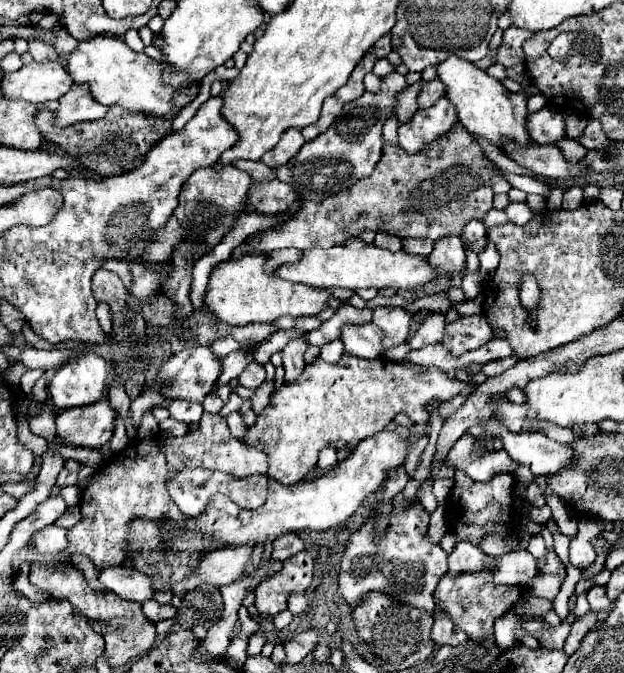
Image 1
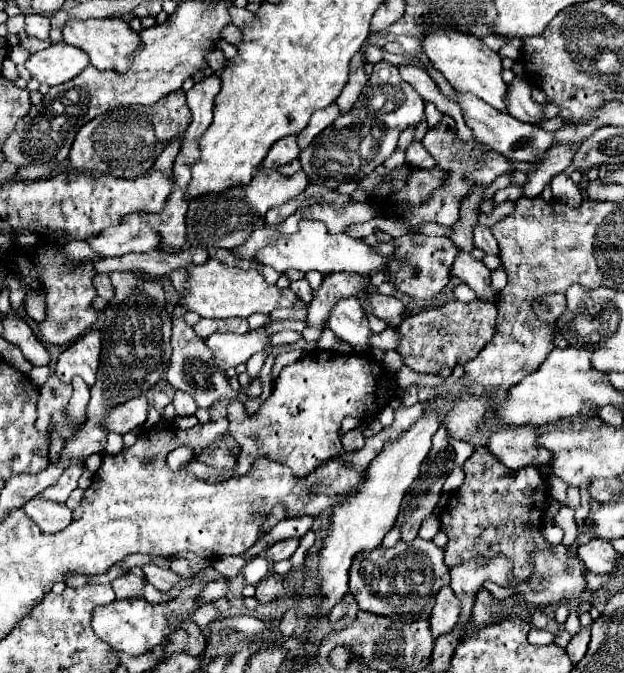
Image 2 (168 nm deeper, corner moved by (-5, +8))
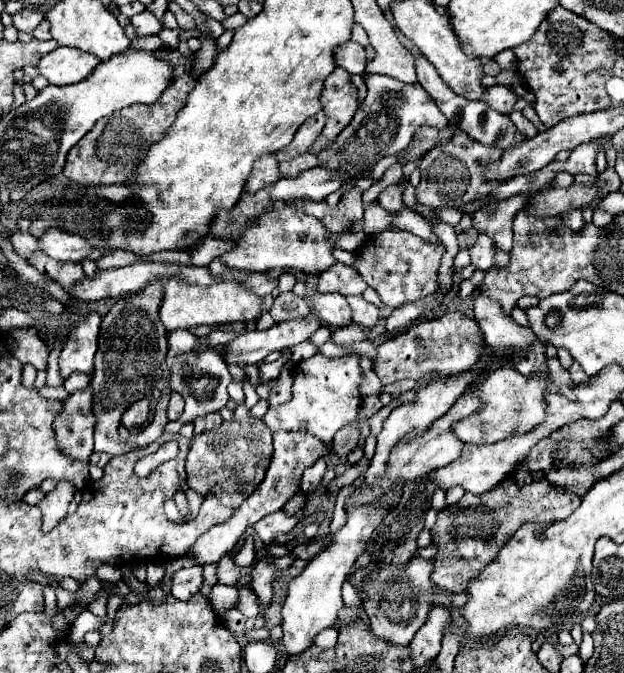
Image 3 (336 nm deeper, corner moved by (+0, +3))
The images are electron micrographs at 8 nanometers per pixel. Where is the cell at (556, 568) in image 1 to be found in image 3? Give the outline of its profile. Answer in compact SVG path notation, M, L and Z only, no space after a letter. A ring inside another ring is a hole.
M509 477L487 493L465 493L459 503L449 505L441 511L443 517L439 517L435 527L431 529L433 543L439 545L439 551L435 555L433 583L453 593L463 593L469 583L497 559L501 545L505 545L505 541L509 541L509 537L513 537L513 533L521 525L549 525L553 523L553 519L565 519L577 507L577 503L579 497L567 495L565 491L553 487L547 479L539 479L525 487L519 487L515 479Z

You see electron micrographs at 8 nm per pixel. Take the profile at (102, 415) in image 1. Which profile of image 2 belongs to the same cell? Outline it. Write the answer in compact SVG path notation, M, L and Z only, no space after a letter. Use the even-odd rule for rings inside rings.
M138 396L134 400L128 400L126 404L114 408L108 414L104 428L108 428L110 432L126 434L126 432L130 432L130 430L134 430L146 422L148 408L150 408L150 402L146 396Z

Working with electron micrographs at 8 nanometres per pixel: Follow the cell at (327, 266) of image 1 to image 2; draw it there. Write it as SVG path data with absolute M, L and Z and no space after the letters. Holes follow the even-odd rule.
M302 220L298 224L298 232L294 234L280 234L276 238L272 238L262 250L256 252L256 260L272 266L278 272L284 270L318 270L322 274L330 274L330 272L356 272L356 274L370 274L372 270L382 268L390 258L382 258L380 254L376 254L370 246L366 246L362 240L356 240L352 236L348 236L346 232L340 234L328 234L324 230L322 222L316 220Z

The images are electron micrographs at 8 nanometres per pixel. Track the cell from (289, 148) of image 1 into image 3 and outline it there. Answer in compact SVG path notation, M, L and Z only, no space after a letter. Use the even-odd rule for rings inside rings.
M265 155L261 161L257 161L257 165L255 165L255 169L253 169L253 173L245 185L247 191L255 193L267 185L273 185L281 177L277 165L279 165L279 161L275 155Z

